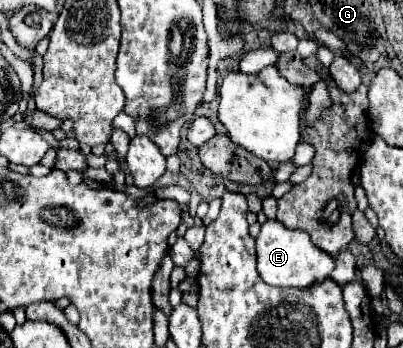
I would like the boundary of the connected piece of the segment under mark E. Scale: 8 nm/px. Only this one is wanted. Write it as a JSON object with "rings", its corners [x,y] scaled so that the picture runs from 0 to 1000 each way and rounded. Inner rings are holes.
{"rings":[[[660,632],[635,678],[635,776],[645,799],[685,828],[759,828],[799,810],[829,776],[829,741],[789,718],[754,661],[720,661],[690,632]]]}

